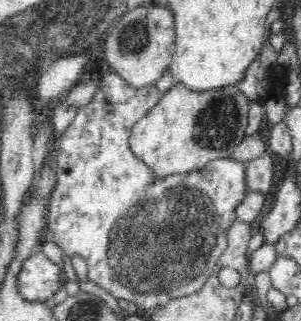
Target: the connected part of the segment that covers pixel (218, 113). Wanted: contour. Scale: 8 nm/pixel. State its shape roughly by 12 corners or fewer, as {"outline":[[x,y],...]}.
{"outline":[[174,83],[132,127],[153,180],[227,158],[245,139],[238,87]]}

